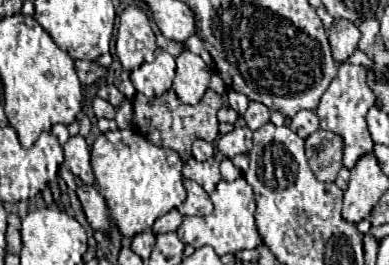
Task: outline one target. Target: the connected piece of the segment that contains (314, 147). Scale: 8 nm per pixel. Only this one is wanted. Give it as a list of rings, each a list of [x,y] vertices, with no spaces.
[[[319,129],[317,133],[305,139],[305,151],[307,151],[307,159],[315,177],[319,181],[335,181],[337,171],[343,167],[341,165],[341,153],[343,153],[341,137],[337,137],[337,133]]]

